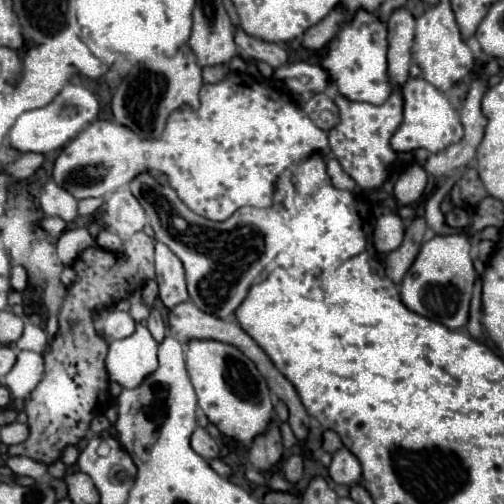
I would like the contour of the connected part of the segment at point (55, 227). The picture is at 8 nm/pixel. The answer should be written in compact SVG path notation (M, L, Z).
M44 217L44 219L38 221L38 225L40 225L44 231L54 233L54 235L64 233L64 229L66 229L66 223L60 221L60 217Z

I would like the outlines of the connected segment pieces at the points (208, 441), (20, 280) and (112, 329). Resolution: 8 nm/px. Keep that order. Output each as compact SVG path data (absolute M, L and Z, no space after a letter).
M198 427L194 433L192 433L192 449L202 455L204 459L212 461L216 457L220 457L220 445L208 435L208 431L204 431L202 427Z
M12 267L12 289L22 291L26 287L26 271L22 267Z
M114 309L108 313L108 317L104 321L104 335L106 335L106 339L108 337L110 339L124 339L134 333L134 327L136 327L136 323L130 317L130 313Z

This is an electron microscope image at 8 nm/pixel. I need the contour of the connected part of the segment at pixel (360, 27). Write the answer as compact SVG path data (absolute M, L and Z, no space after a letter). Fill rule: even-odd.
M356 13L356 17L340 29L338 37L330 41L328 55L322 59L322 67L330 73L330 81L338 87L338 93L350 101L366 101L372 105L382 105L392 91L388 79L386 63L386 25L378 21L372 13Z

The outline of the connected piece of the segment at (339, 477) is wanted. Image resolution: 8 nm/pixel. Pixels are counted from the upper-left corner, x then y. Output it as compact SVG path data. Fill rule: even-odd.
M340 449L332 455L332 465L330 465L330 477L338 485L354 485L356 481L362 479L362 467L360 461L348 451Z

